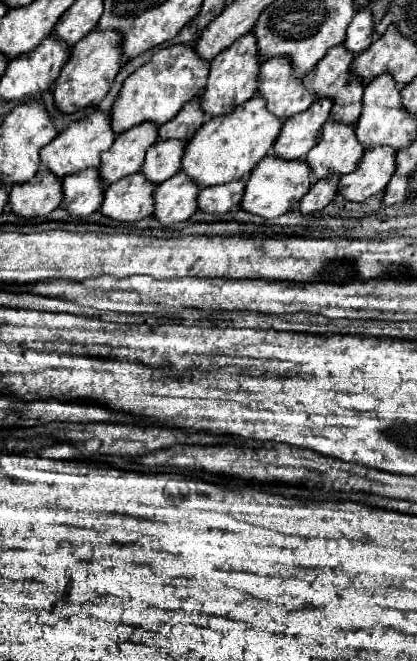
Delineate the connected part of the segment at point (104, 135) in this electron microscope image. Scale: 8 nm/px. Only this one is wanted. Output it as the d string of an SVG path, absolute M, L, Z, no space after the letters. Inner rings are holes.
M93 111L85 119L79 119L71 123L63 133L59 133L47 147L41 149L41 161L43 165L59 179L65 175L77 173L87 167L99 167L99 155L101 151L107 151L111 143L115 141L115 133L111 129L111 117L103 111Z

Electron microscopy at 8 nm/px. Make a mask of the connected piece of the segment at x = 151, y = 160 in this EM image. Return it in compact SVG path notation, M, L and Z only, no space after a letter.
M175 139L155 143L151 149L147 149L147 157L143 163L143 173L155 183L163 183L167 177L173 177L181 167L181 157L183 157L183 147L185 143L179 143Z

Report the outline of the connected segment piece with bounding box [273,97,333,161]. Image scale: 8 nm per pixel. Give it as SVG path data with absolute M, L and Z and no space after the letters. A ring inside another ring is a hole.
M317 99L305 113L299 113L283 123L281 135L273 145L273 153L281 159L305 159L307 151L319 141L319 131L331 115L333 99Z

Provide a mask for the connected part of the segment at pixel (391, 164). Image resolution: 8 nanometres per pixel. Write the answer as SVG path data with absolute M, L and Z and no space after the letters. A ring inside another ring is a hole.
M375 147L375 151L363 153L359 167L353 173L347 173L341 177L339 193L349 201L365 201L365 199L381 193L387 187L393 173L395 173L395 151L391 151L391 147Z

